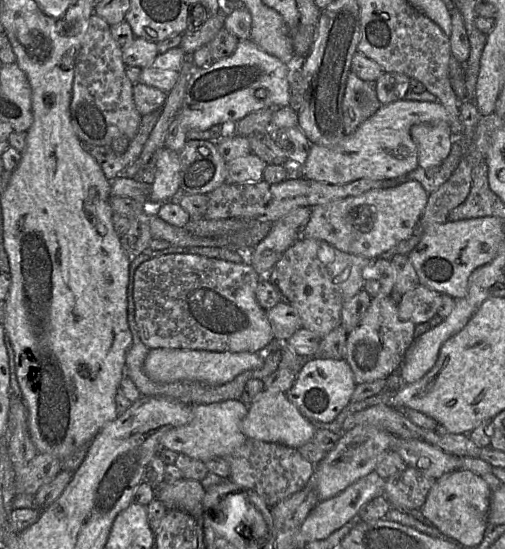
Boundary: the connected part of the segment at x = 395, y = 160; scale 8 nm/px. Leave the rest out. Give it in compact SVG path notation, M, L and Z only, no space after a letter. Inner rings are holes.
M398 100L382 105L374 115L364 121L353 133L345 135L332 146L312 145L306 162L300 166L300 177L322 183L343 185L359 179L389 180L405 175L418 167L418 150L410 130L413 125L423 122L448 122L450 116L439 102Z

